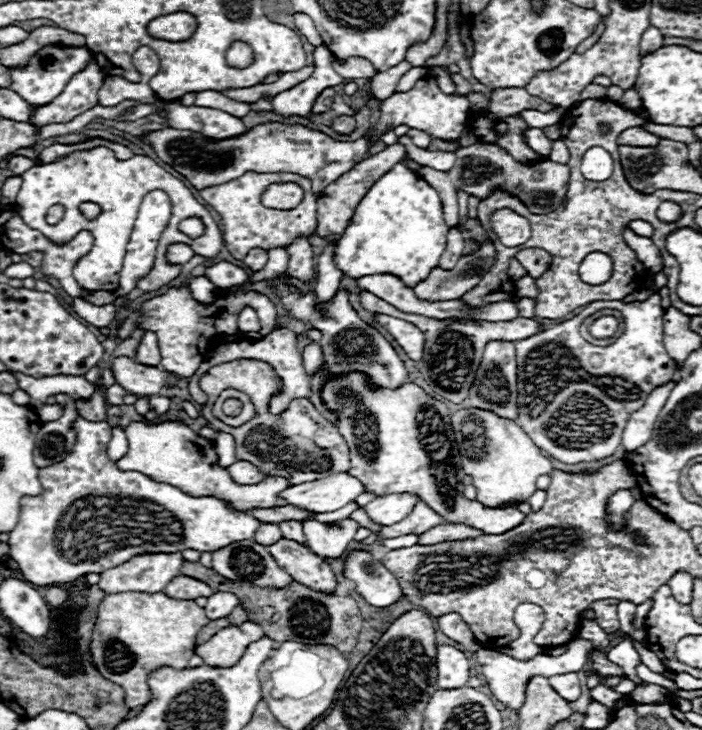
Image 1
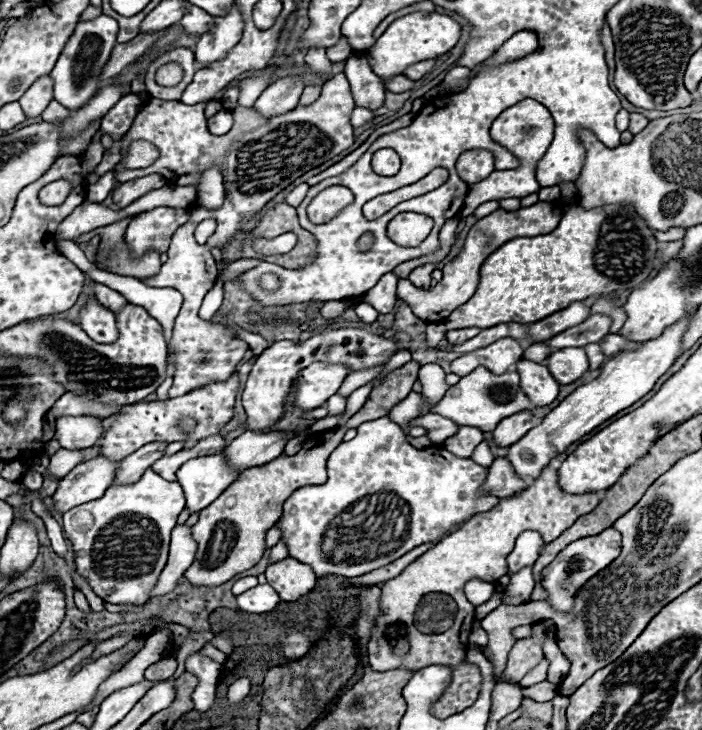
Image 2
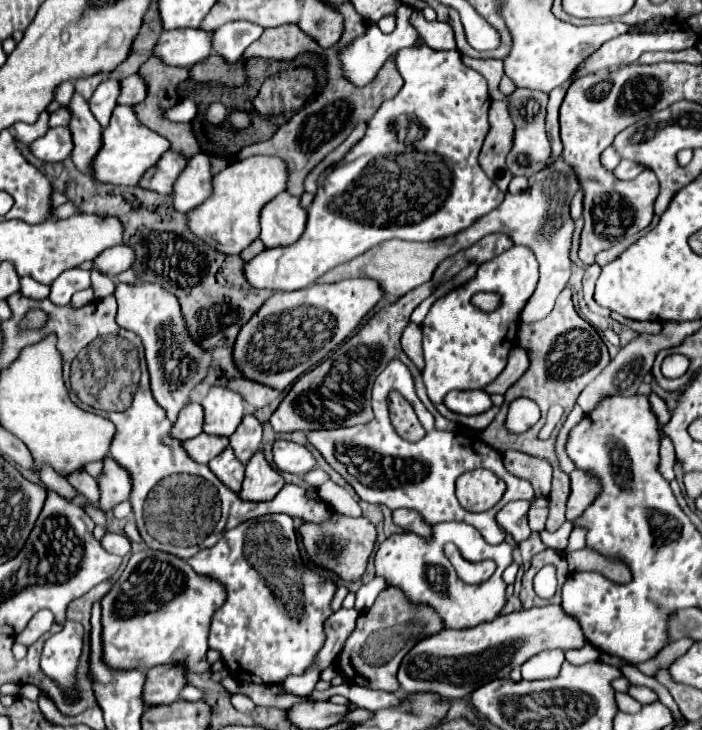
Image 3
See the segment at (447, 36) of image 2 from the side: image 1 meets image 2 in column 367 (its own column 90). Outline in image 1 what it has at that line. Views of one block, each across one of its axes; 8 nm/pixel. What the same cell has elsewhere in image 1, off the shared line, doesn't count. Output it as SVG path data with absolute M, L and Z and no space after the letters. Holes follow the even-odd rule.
M46 46L38 52L40 58L34 58L28 68L24 70L10 70L12 76L12 90L20 94L28 104L48 104L52 102L68 84L68 80L86 66L92 58L92 52L86 46L70 48L70 46Z

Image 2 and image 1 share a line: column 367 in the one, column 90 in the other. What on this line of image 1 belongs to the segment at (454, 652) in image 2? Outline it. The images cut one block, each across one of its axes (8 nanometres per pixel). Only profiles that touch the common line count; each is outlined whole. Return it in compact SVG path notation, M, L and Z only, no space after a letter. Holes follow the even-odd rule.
M122 592L108 594L100 608L92 634L92 660L102 676L120 684L126 692L126 706L134 708L146 704L152 698L148 686L148 674L168 666L174 670L188 668L188 660L194 654L194 640L202 626L210 620L194 600L174 600L164 592Z

